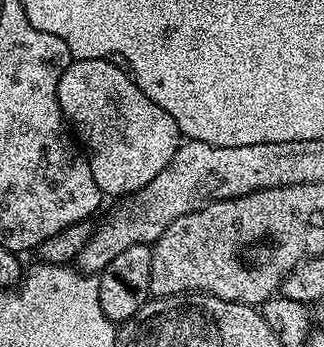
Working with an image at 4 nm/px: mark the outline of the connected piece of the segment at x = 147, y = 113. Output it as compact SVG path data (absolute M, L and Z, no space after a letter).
M102 57L72 60L61 75L61 83L57 83L57 99L66 124L77 137L79 132L78 140L85 149L87 144L97 187L105 195L112 193L119 197L122 193L138 193L169 167L180 147L181 134L173 115L157 107L157 103L137 87L130 72L123 67L118 69L114 63Z

